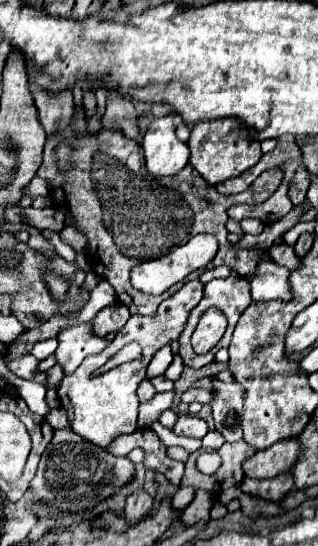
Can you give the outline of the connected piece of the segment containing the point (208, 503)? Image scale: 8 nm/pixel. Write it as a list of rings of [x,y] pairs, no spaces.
[[[197,491],[195,499],[183,509],[181,521],[187,525],[193,525],[197,521],[209,521],[209,511],[215,503],[213,495],[207,495],[207,491]]]

